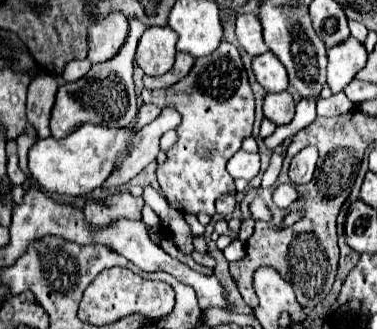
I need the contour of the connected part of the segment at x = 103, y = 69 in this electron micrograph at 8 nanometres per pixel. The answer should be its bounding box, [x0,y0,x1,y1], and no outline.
[51,19,145,137]

